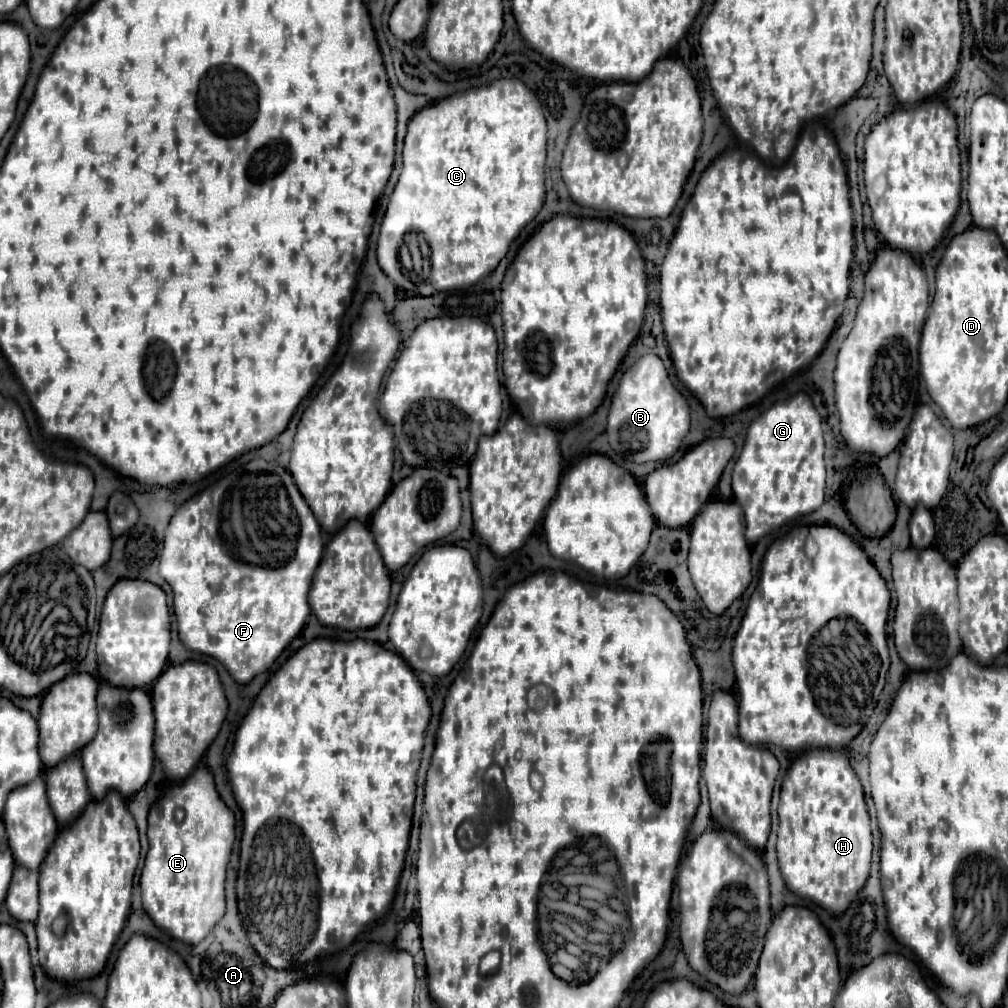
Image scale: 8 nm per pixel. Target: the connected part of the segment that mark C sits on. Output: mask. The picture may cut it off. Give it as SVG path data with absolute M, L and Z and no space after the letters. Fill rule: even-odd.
M508 78L454 94L412 116L402 158L402 174L380 226L378 264L382 272L408 296L432 296L436 292L468 288L496 270L514 238L530 220L536 218L544 204L546 120L542 106L520 80ZM410 232L424 234L432 252L432 270L426 282L414 284L408 274L402 274L398 264L398 250L404 236Z

